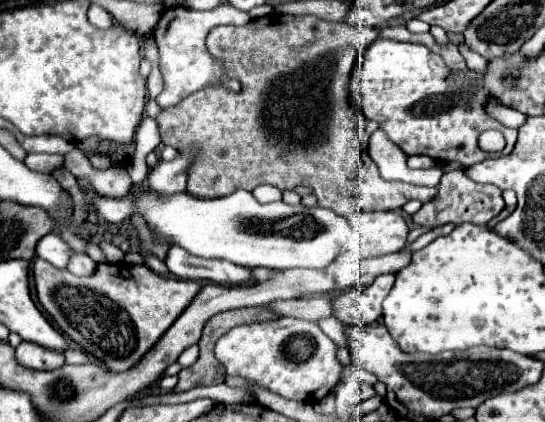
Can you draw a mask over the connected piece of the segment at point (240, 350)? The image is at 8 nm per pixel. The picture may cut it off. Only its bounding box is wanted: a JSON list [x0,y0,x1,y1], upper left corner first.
[215,316,343,400]

